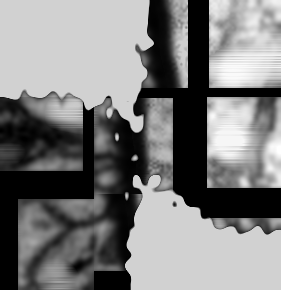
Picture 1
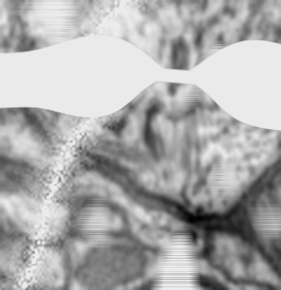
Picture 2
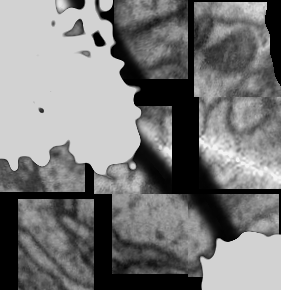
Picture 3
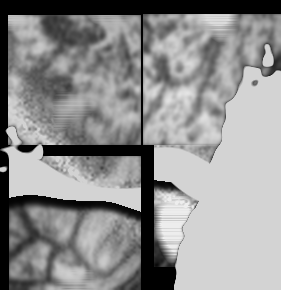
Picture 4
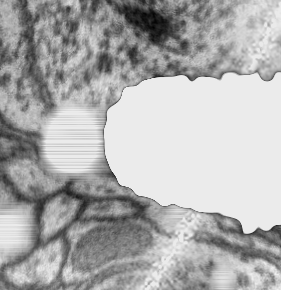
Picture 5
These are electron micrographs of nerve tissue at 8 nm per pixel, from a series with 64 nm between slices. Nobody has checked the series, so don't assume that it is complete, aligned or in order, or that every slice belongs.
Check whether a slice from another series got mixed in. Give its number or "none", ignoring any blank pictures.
3

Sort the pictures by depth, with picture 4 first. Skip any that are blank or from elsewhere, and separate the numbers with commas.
4, 1, 5, 2

